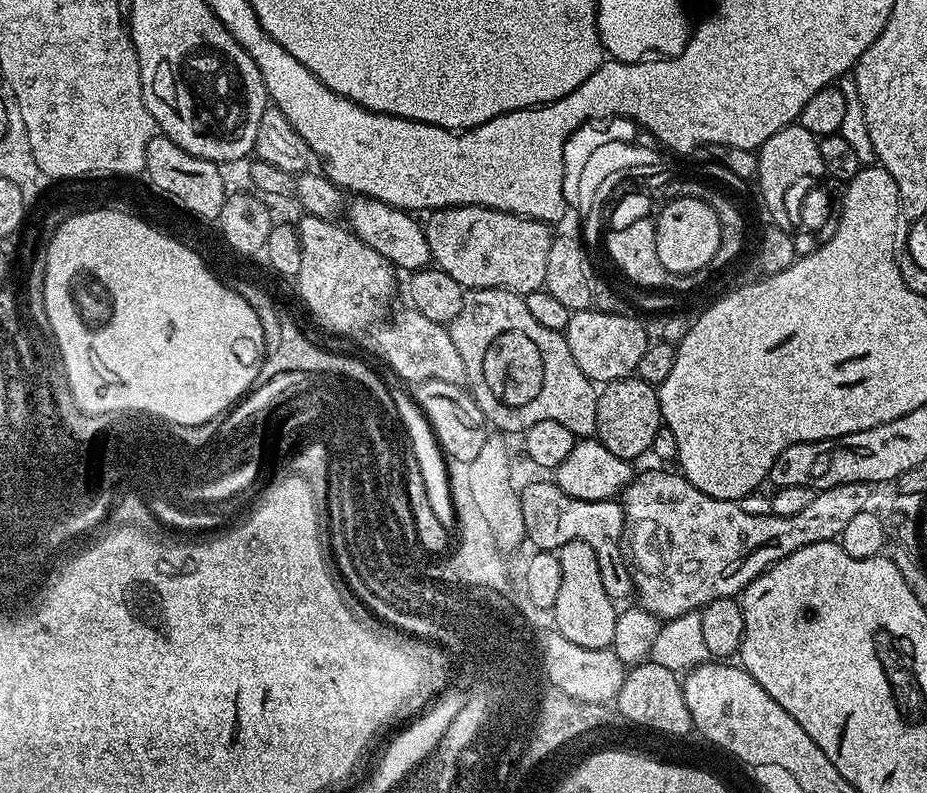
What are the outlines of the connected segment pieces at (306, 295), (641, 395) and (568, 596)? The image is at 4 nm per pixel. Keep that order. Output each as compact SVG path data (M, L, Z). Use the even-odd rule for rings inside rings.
M303 215L302 220L296 224L296 229L299 234L299 242L302 246L302 267L298 269L298 274L294 278L294 284L300 287L300 296L304 299L304 304L308 307L308 312L325 328L328 332L337 332L340 336L348 336L351 332L360 332L363 328L371 329L377 322L383 321L389 313L390 307L388 308L388 301L391 300L396 290L396 276L397 271L388 259L382 258L382 254L374 250L373 247L366 246L356 235L351 232L351 229L344 227L337 221L330 221L326 219L320 219L317 216Z
M630 375L624 380L615 380L603 385L596 397L598 418L596 419L596 436L600 444L618 454L618 458L636 462L643 452L647 453L654 442L654 434L662 426L660 418L660 397L653 385Z
M571 540L566 542L556 553L562 570L562 584L559 587L557 601L554 602L550 617L555 631L562 633L574 646L587 648L607 648L615 638L615 622L618 615L617 605L606 594L602 586L602 573L598 570L598 558L586 542Z

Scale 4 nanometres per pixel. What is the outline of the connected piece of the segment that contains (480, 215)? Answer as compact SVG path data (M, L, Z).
M470 206L433 209L424 225L433 263L466 290L500 288L525 296L543 287L554 237L545 221Z

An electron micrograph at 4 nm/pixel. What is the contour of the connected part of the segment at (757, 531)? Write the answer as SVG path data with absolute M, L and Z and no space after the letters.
M679 471L644 472L641 476L640 473L633 475L632 481L623 490L622 503L624 506L626 556L630 561L630 567L633 571L632 582L635 599L640 599L637 600L639 607L648 611L649 614L656 616L657 620L665 622L676 619L680 615L699 612L701 608L704 608L718 598L726 598L727 596L739 597L740 593L744 591L744 587L750 582L754 582L754 578L761 576L767 568L774 567L782 558L794 554L794 550L802 550L802 546L810 546L814 542L836 540L839 538L842 530L846 530L846 526L850 523L850 518L854 518L854 514L863 512L869 507L868 492L870 492L870 488L867 484L843 484L842 486L834 486L833 488L817 491L814 502L810 502L810 506L806 506L806 510L802 510L793 516L755 516L754 514L746 514L746 510L742 510L739 503L735 500L715 500L710 498L710 494L702 494L702 490L698 490L698 486L690 483Z

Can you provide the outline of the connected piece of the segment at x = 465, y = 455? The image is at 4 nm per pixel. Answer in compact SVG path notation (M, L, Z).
M437 380L419 381L415 388L414 403L428 420L428 425L432 427L432 432L435 434L436 441L439 442L445 457L453 465L471 466L474 458L478 458L482 446L486 443L486 438L490 435L490 425L484 419L482 410L471 391L458 384L438 382Z

